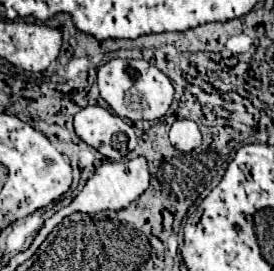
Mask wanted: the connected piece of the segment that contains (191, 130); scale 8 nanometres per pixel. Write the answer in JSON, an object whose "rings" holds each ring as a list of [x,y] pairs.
{"rings":[[[181,119],[181,121],[175,121],[171,125],[171,131],[169,131],[169,141],[175,149],[183,151],[183,153],[189,153],[193,151],[195,147],[201,145],[201,133],[199,133],[199,127],[195,121],[187,121],[187,119]]]}

